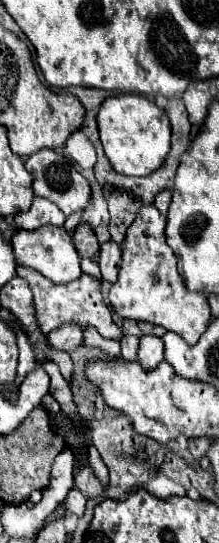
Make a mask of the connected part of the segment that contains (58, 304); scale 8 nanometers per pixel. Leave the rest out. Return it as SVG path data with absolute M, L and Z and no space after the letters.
M17 266L17 268L19 268L19 276L29 282L29 288L33 292L35 318L37 318L37 326L43 334L49 334L51 330L57 330L63 324L77 324L81 328L87 328L87 326L97 328L97 332L103 338L115 338L115 340L123 338L121 328L113 322L111 310L107 308L107 304L103 300L101 280L97 280L93 276L87 276L87 274L81 274L73 282L53 284L49 278L45 278L43 274L39 274L37 270L33 270L29 266Z

